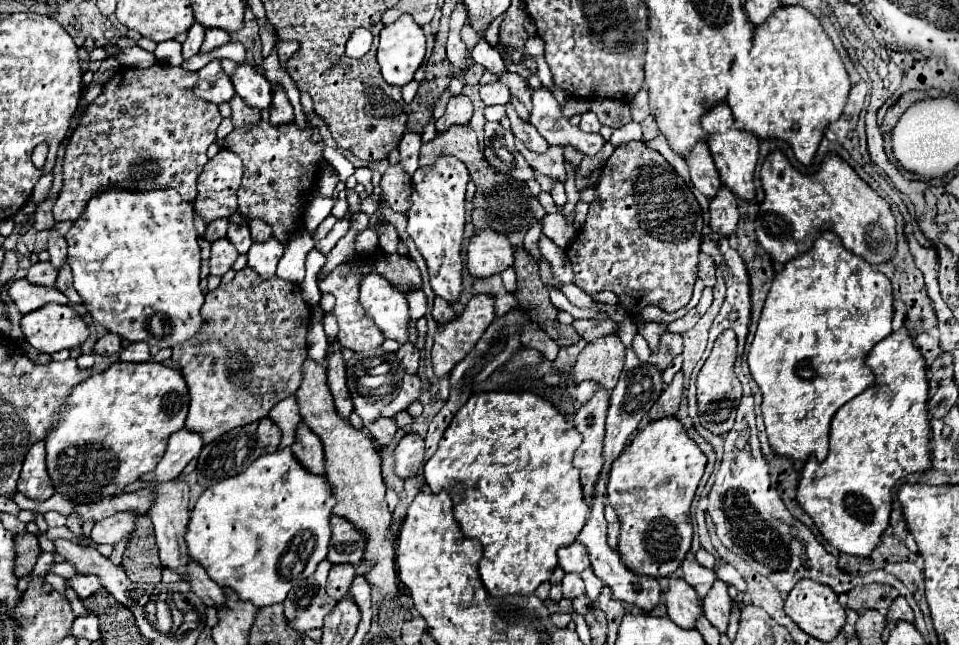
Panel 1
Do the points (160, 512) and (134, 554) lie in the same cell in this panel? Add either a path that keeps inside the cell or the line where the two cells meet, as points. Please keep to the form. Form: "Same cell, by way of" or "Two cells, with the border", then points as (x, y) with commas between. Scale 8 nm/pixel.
Two cells, with the border (148, 514), (154, 525), (154, 534), (156, 537), (159, 557), (161, 560), (161, 565), (164, 568)

